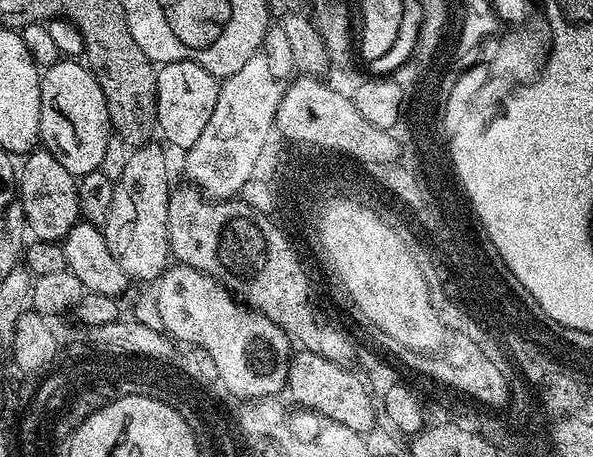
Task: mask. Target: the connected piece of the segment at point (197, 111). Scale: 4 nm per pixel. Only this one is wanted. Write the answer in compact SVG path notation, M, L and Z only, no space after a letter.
M188 60L163 62L156 73L157 129L172 145L179 146L179 151L190 150L192 144L200 140L200 132L204 132L208 119L212 117L212 108L216 108L219 79L212 72L200 68L200 64Z

